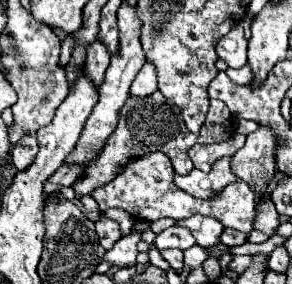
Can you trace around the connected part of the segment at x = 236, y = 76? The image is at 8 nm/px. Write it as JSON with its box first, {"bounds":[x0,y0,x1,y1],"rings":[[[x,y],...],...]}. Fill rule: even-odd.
{"bounds":[226,66,252,84],"rings":[[[242,66],[242,68],[238,68],[238,70],[228,68],[226,74],[228,74],[228,78],[230,78],[232,82],[236,82],[236,84],[240,84],[240,82],[250,82],[250,80],[252,80],[252,78],[250,78],[252,72],[250,72],[248,66]]]}

